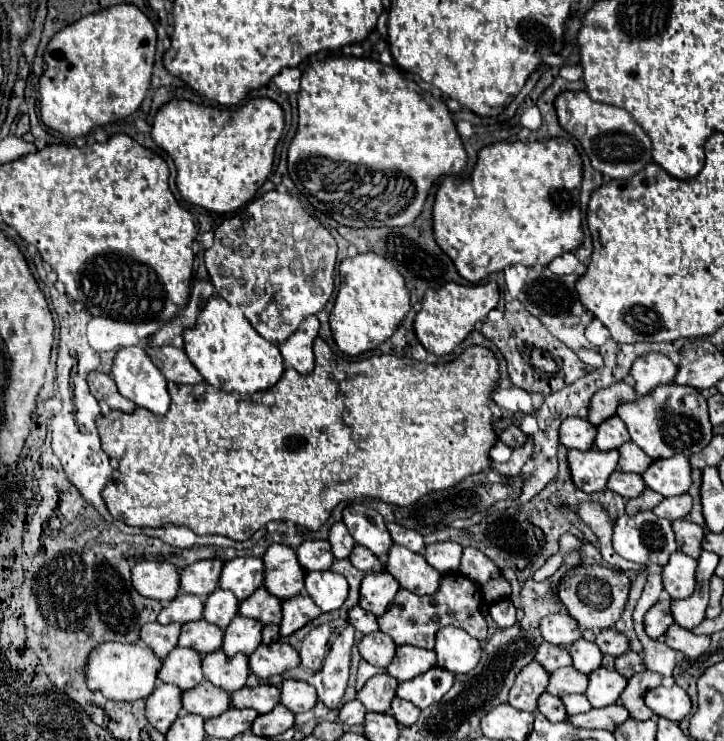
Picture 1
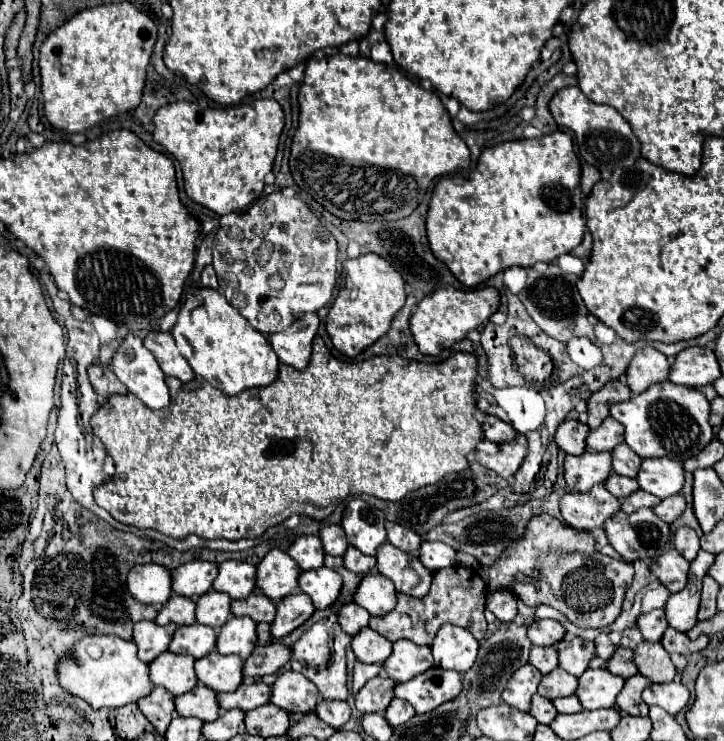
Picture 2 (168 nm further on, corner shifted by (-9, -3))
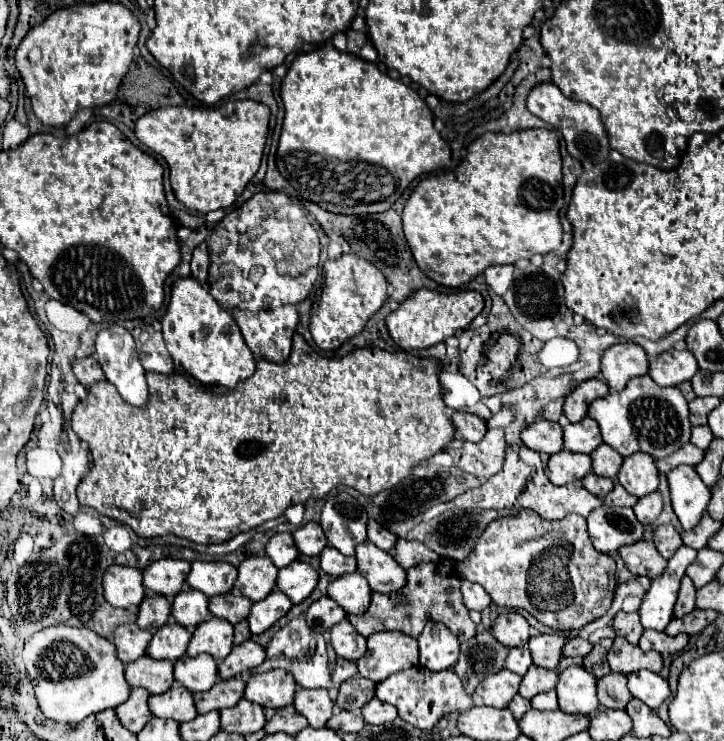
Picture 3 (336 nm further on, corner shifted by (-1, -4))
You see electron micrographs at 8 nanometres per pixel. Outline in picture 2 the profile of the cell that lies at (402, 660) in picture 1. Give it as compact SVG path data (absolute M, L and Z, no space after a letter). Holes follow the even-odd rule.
M400 639L394 643L392 655L384 661L384 671L388 677L394 679L394 683L410 681L414 675L420 675L434 667L432 651L430 647L420 647L412 641Z

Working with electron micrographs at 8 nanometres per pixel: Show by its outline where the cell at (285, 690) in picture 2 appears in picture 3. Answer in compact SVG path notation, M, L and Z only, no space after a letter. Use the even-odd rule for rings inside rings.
M270 670L252 674L244 686L244 698L262 708L284 708L292 704L296 682L290 672Z

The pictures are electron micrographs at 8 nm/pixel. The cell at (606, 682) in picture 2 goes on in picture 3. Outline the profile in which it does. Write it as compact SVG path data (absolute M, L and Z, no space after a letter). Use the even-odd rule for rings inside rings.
M570 666L560 672L556 684L558 706L566 714L592 716L598 708L596 700L596 678L582 666Z

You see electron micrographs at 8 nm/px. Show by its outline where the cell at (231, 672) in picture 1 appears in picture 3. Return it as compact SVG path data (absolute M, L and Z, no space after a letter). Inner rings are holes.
M200 654L196 658L182 656L174 662L174 680L184 684L190 692L206 692L218 680L216 662L208 654Z

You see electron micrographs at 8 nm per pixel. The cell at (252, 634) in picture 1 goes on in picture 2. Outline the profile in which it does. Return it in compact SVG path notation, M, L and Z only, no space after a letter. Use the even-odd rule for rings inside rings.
M232 617L226 625L218 631L216 649L222 655L240 655L242 659L248 659L252 655L254 647L258 645L258 623L252 623L252 619L244 617Z

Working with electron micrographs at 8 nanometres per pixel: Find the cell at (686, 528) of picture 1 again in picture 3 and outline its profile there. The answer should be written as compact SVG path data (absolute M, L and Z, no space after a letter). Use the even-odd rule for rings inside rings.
M662 524L662 526L658 526L656 532L654 532L654 544L656 544L658 552L660 552L664 558L668 558L668 556L672 556L674 550L682 544L682 540L680 540L678 530L676 530L672 524Z

